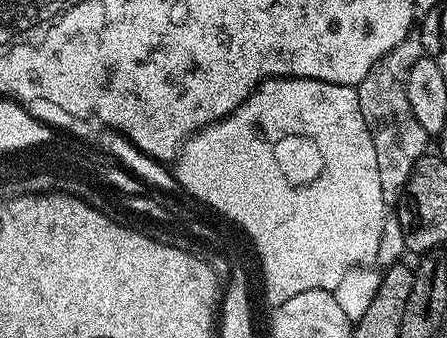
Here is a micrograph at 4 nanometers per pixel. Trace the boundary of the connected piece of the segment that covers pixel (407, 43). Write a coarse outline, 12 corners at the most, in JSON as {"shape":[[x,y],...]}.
{"shape":[[402,40],[357,86],[381,194],[404,199],[428,151],[407,79],[424,55]]}

